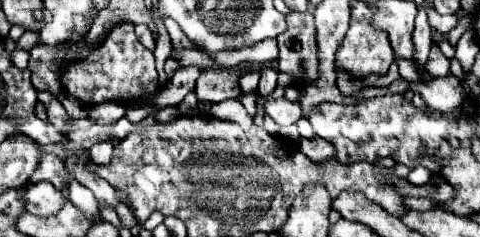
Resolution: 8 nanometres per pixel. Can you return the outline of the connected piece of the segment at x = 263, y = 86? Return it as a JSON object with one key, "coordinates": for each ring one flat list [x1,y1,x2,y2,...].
{"coordinates":[[266,67,260,71,260,85,258,85,258,95,260,97,268,97,272,95,272,91,276,89,276,81,278,81,278,71,274,67]]}

